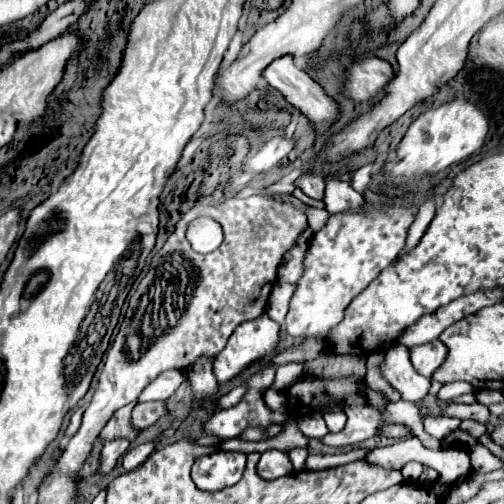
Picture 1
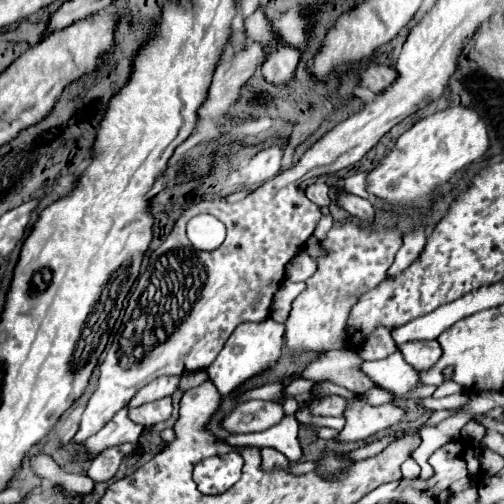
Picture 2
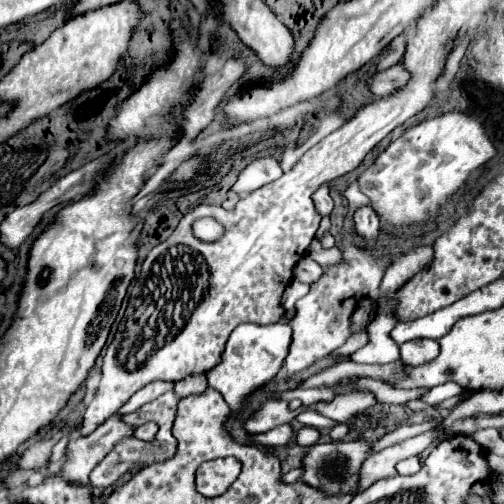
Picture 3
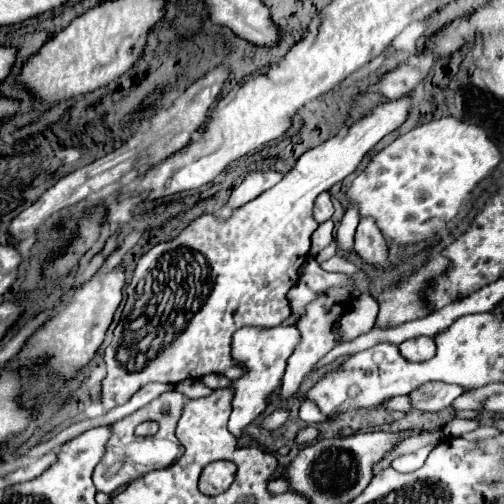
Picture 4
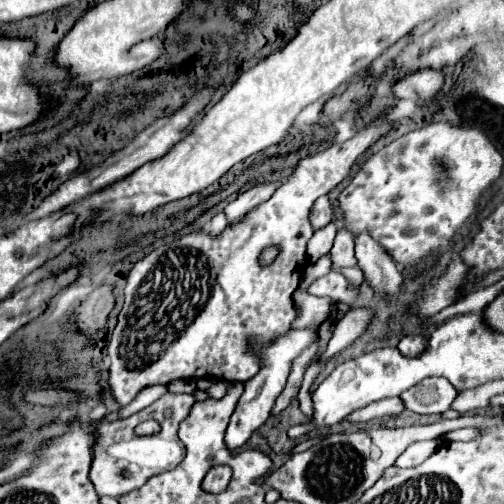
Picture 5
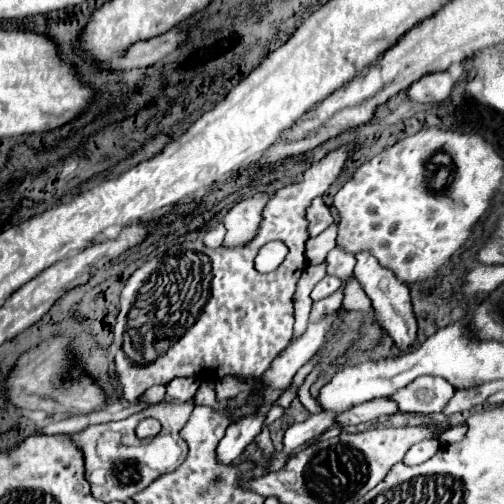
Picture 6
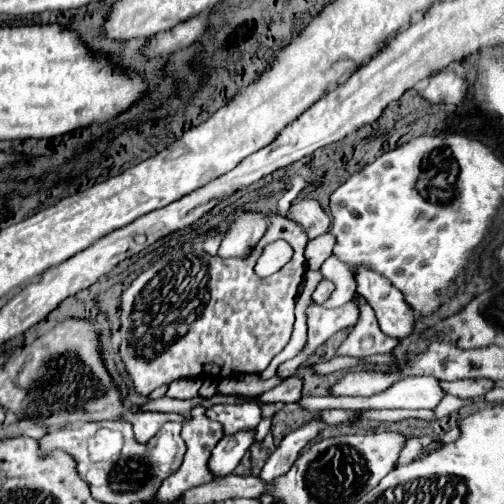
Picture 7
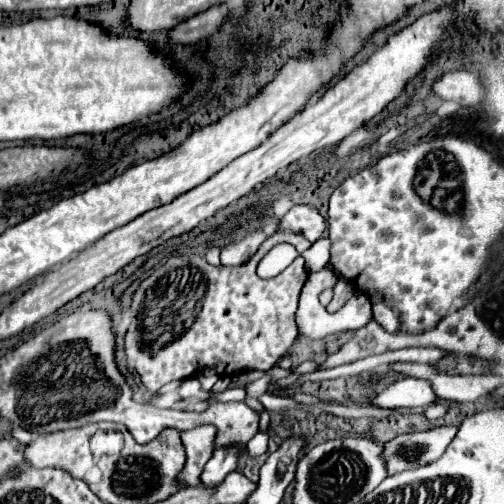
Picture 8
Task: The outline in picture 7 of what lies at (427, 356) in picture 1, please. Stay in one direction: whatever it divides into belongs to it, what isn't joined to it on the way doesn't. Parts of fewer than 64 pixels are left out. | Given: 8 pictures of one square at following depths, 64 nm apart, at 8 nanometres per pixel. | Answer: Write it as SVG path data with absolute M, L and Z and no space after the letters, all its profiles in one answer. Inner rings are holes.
M358 266L354 270L358 292L374 308L380 328L396 340L404 340L416 326L414 312L404 294L392 286L392 282L372 270L370 266Z

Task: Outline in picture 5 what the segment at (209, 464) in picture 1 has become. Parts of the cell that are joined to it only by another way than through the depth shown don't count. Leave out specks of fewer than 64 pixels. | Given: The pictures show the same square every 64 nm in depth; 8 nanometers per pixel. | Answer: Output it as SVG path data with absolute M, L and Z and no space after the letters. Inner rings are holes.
M214 466L204 476L202 488L206 492L222 492L222 490L226 490L230 478L232 478L232 468L230 466Z

